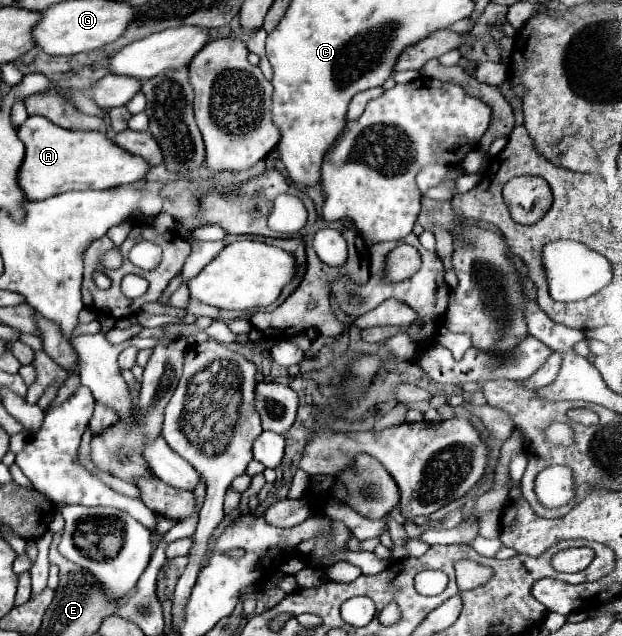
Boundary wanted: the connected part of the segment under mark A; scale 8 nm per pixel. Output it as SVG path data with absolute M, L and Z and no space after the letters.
M33 115L19 127L17 137L25 145L25 159L19 171L19 185L29 201L41 201L65 191L109 189L141 181L151 165L131 153L125 153L101 131L73 131Z

